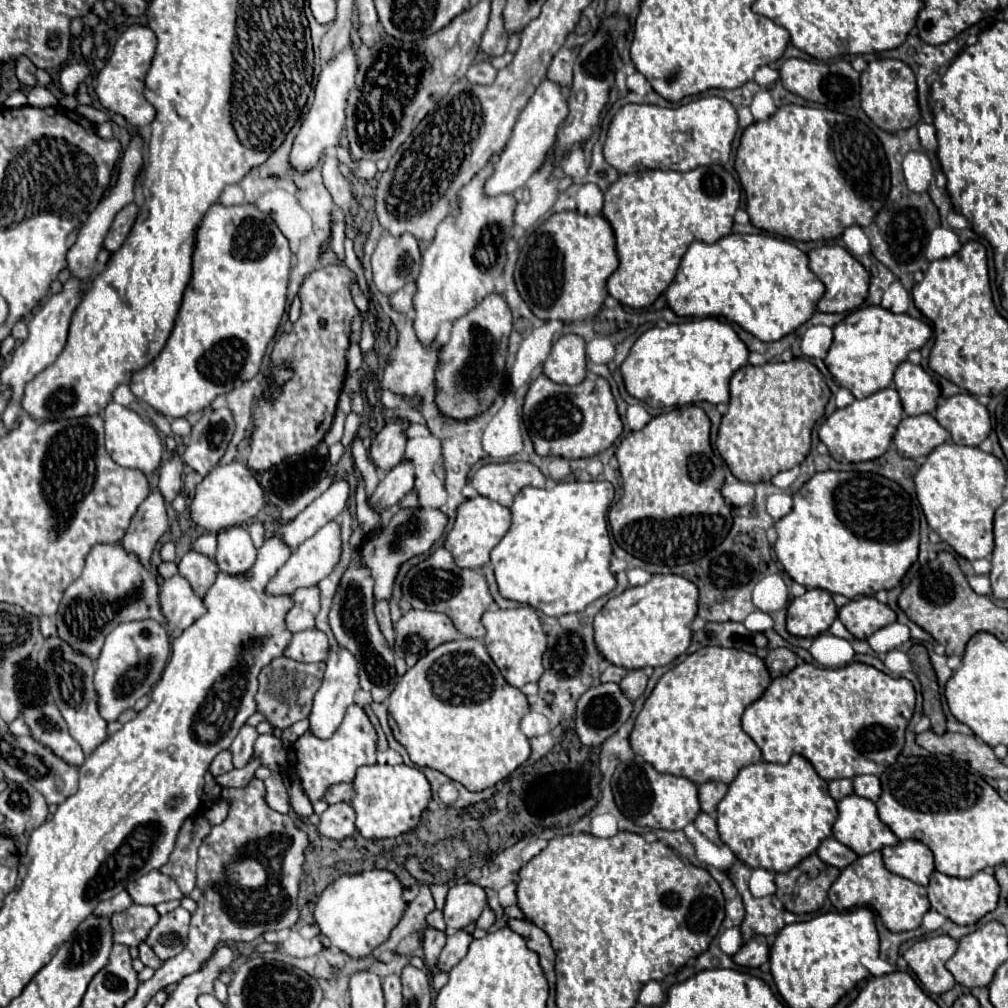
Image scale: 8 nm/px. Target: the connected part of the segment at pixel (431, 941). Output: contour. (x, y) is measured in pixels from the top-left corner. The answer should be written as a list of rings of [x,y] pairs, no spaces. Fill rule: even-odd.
[[[428,927],[424,931],[424,941],[422,941],[422,947],[424,947],[424,959],[428,963],[428,969],[432,975],[440,973],[436,963],[438,963],[438,957],[440,957],[440,951],[444,949],[444,943],[446,943],[446,933],[442,931],[436,931],[434,927]]]

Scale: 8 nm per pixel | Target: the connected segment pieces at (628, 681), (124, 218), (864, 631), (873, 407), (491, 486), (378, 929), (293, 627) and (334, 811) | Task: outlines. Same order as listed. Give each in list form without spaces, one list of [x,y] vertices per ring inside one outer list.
[[[634,669],[620,681],[620,689],[628,699],[634,701],[646,691],[646,683],[648,683],[648,675],[642,669]]]
[[[130,203],[128,207],[124,207],[124,209],[116,215],[116,219],[114,219],[114,223],[112,223],[112,227],[110,227],[110,231],[108,231],[106,239],[104,239],[104,247],[106,247],[108,251],[118,251],[118,249],[122,247],[124,239],[128,237],[130,229],[132,229],[132,225],[134,225],[134,221],[136,221],[138,209],[140,209],[140,207],[138,207],[136,203]]]
[[[876,597],[852,599],[838,611],[838,619],[856,639],[868,639],[878,629],[896,621],[896,613]]]
[[[886,387],[866,399],[856,399],[844,409],[836,409],[818,429],[820,441],[830,449],[830,455],[840,463],[872,461],[886,453],[898,423],[902,421],[902,403],[894,387]]]
[[[508,461],[508,463],[490,463],[480,467],[472,481],[474,489],[492,499],[498,501],[504,507],[510,507],[516,493],[522,487],[544,487],[546,485],[546,477],[542,475],[542,471],[526,461]]]
[[[374,869],[358,875],[346,873],[324,889],[316,903],[314,919],[320,931],[330,937],[332,945],[336,945],[340,951],[352,957],[366,957],[390,937],[390,931],[402,919],[406,909],[402,891],[402,883],[390,871]]]
[[[318,585],[298,589],[294,593],[294,607],[286,615],[288,629],[292,633],[312,629],[318,611],[320,611],[320,589],[318,589]]]
[[[336,803],[336,805],[330,805],[328,811],[324,811],[320,815],[318,831],[324,837],[340,841],[340,839],[346,839],[356,833],[354,821],[356,821],[356,813],[354,813],[352,805],[350,803]]]

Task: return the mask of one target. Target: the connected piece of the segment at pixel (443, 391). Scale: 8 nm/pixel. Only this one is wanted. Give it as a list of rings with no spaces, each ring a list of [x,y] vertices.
[[[486,295],[468,315],[454,321],[450,341],[440,353],[436,369],[436,403],[444,415],[470,419],[486,411],[504,389],[504,367],[508,357],[508,337],[512,331],[512,313],[502,295]]]

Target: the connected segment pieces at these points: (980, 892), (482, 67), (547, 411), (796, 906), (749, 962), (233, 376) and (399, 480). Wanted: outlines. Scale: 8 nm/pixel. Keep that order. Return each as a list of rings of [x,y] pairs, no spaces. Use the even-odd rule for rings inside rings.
[[[934,871],[928,885],[928,899],[932,909],[958,925],[974,925],[986,913],[994,911],[998,907],[998,895],[1000,895],[1000,885],[996,883],[996,877],[986,871],[980,871],[970,879],[958,879]]]
[[[474,63],[468,73],[466,73],[466,79],[470,83],[478,83],[478,85],[490,85],[494,79],[496,79],[496,69],[490,65],[490,63]]]
[[[540,375],[528,389],[524,403],[524,423],[538,455],[560,455],[564,459],[582,459],[606,451],[622,433],[610,383],[604,377],[590,375],[580,385],[558,385]]]
[[[816,853],[800,861],[788,873],[776,873],[776,897],[790,913],[814,913],[828,897],[840,869],[820,861]]]
[[[764,935],[752,937],[748,943],[742,945],[742,949],[732,957],[736,965],[740,967],[760,967],[770,957],[770,945]]]
[[[214,203],[196,229],[192,279],[184,291],[172,335],[166,341],[162,353],[142,371],[132,375],[130,387],[134,397],[148,403],[156,413],[176,419],[202,411],[218,395],[232,391],[236,381],[252,379],[258,373],[266,347],[284,315],[290,257],[292,253],[288,239],[276,227],[270,215],[258,211],[254,205],[224,207]]]
[[[406,459],[400,461],[394,469],[386,471],[378,483],[378,489],[374,491],[374,495],[368,499],[370,507],[374,511],[384,511],[386,507],[392,507],[396,503],[400,503],[404,499],[404,495],[408,491],[412,491],[414,487],[414,467],[412,463],[408,463]]]

